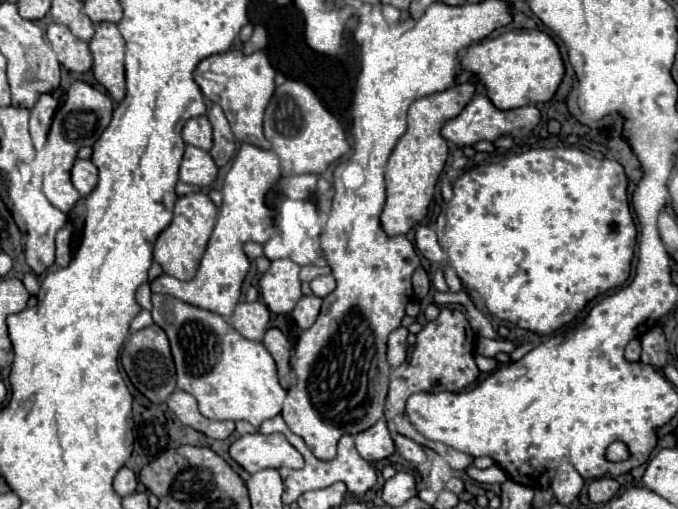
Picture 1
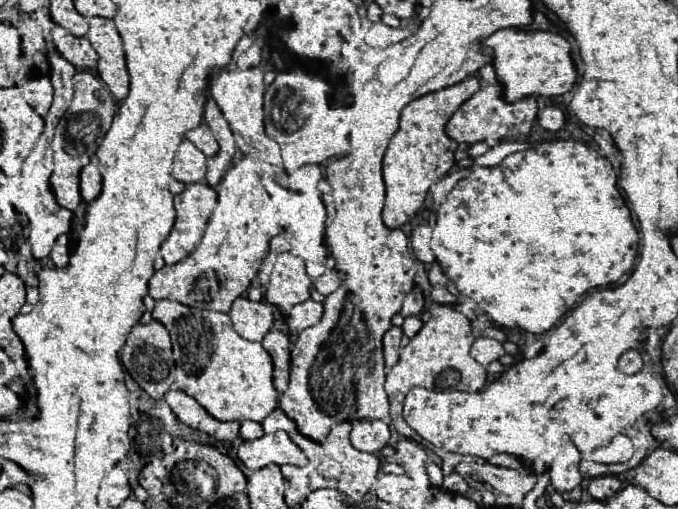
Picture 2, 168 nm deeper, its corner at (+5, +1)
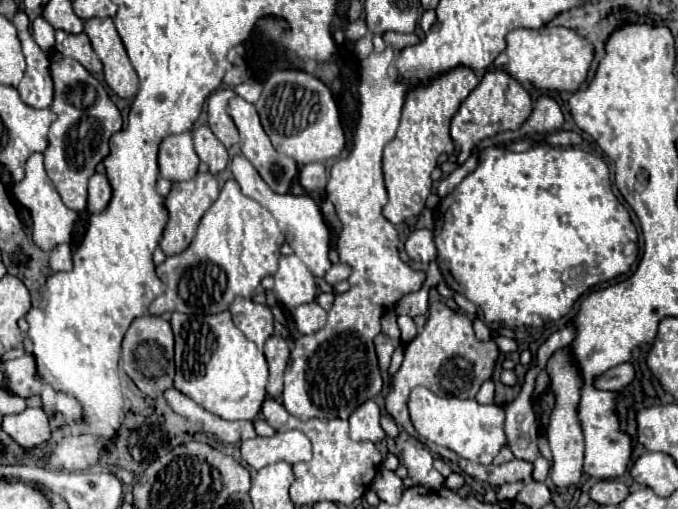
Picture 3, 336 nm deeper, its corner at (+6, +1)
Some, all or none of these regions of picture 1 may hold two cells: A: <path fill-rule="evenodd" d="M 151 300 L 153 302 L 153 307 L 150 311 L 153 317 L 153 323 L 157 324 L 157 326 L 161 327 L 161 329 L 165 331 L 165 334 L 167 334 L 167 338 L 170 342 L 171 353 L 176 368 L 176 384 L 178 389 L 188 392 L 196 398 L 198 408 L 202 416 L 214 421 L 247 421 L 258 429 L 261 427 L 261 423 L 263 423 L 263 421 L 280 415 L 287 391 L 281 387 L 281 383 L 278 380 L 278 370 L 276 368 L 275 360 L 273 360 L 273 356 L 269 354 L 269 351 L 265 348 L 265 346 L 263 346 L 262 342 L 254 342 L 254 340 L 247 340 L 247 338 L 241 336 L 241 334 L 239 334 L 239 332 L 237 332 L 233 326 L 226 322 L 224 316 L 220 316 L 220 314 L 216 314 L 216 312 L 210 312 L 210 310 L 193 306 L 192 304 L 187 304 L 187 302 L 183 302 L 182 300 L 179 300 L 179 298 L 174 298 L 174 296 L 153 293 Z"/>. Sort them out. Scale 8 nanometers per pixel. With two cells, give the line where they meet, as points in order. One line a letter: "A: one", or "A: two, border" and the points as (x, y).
A: one

